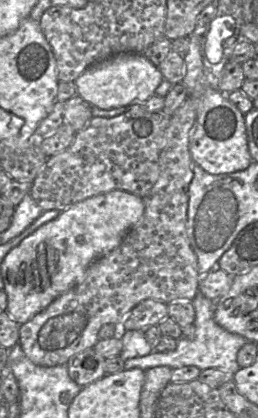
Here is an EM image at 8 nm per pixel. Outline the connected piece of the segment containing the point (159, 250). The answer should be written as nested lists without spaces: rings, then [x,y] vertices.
[[[189,96],[173,113],[166,130],[164,147],[159,156],[159,177],[143,197],[145,211],[141,219],[126,234],[121,244],[88,268],[80,284],[55,299],[45,310],[20,327],[19,343],[27,358],[38,366],[64,365],[74,355],[94,347],[98,333],[105,324],[120,325],[128,313],[141,301],[153,299],[169,304],[192,301],[198,290],[200,274],[197,256],[190,246],[187,233],[189,185],[193,179],[193,164],[189,151],[190,134],[197,117],[197,99]]]

